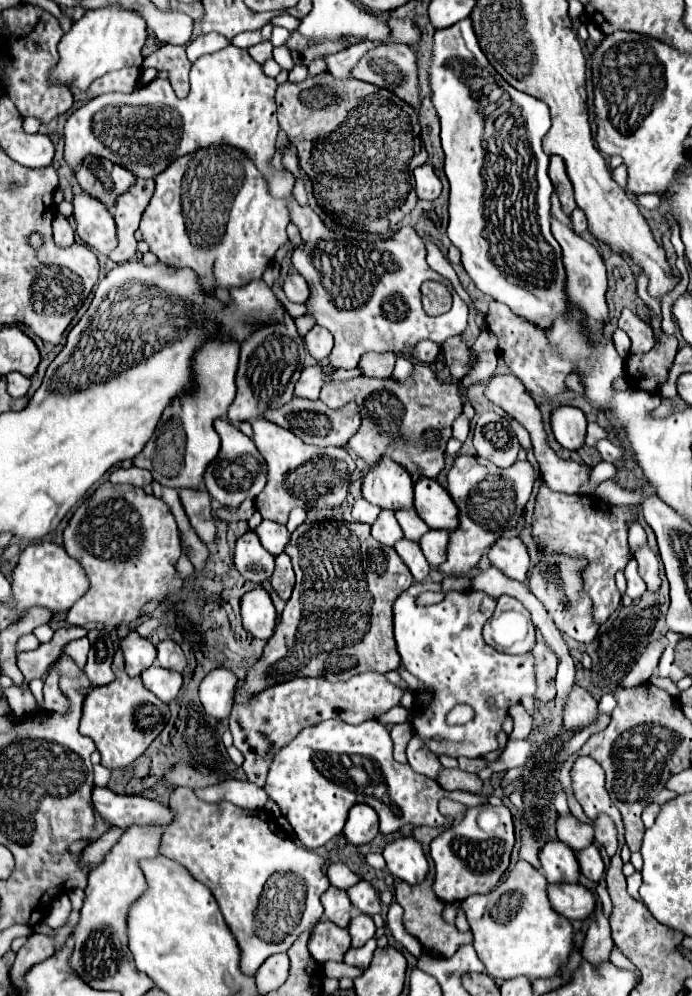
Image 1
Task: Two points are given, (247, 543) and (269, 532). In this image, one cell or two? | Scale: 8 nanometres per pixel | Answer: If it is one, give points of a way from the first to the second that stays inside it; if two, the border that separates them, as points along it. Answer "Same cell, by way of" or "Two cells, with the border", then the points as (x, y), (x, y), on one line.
Two cells, with the border (255, 531), (260, 537), (262, 546), (275, 557)

